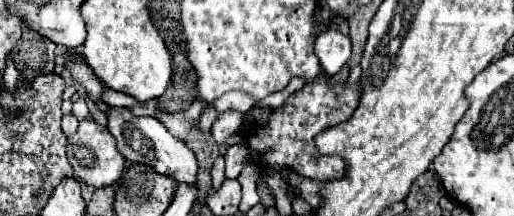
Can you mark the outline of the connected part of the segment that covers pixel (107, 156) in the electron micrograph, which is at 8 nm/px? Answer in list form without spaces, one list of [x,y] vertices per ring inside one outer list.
[[[92,119],[80,121],[78,129],[74,135],[68,137],[68,145],[66,145],[66,155],[70,165],[74,167],[74,175],[76,179],[80,179],[82,183],[100,189],[100,187],[108,187],[112,183],[116,183],[122,177],[124,171],[124,157],[122,153],[116,149],[116,139],[112,137],[112,133],[98,125]]]

